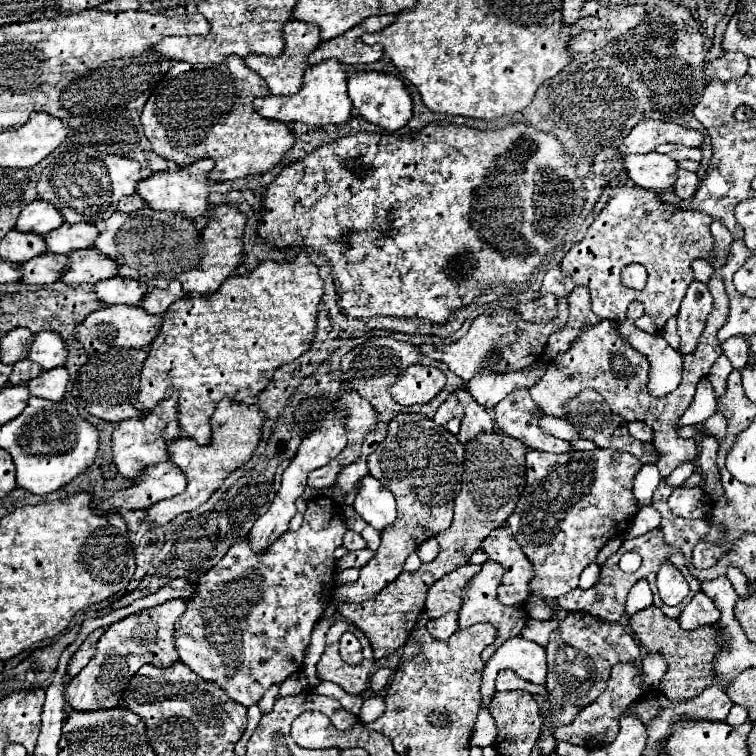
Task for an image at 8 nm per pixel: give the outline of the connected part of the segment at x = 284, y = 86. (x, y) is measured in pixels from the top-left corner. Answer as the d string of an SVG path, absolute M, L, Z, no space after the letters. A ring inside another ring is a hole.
M290 20L284 26L284 40L286 40L286 48L276 58L258 56L258 54L248 54L244 58L246 66L256 70L266 80L270 94L276 94L276 96L290 96L290 94L296 94L302 88L302 76L304 76L304 70L308 68L308 54L312 54L314 48L322 42L320 28L316 24L302 22L302 20Z

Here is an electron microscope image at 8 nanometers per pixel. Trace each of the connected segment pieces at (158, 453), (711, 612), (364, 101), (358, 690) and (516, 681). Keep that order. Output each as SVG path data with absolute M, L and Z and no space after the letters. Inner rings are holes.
M168 398L160 402L146 418L142 420L124 420L116 426L112 434L112 450L114 450L114 462L118 466L118 472L126 478L140 478L142 472L148 466L156 466L160 462L168 462L168 444L180 434L178 424L178 402L176 398Z
M700 590L692 600L690 604L682 610L678 622L684 630L696 630L700 626L712 626L716 624L720 618L720 612L718 608L712 604L712 600Z
M360 72L356 76L350 76L348 96L362 118L386 130L400 130L412 118L412 96L404 82L390 72Z
M336 620L326 634L326 652L318 662L320 680L334 682L342 686L348 694L362 694L364 690L368 690L372 674L374 674L374 658L372 658L372 648L368 638L352 622ZM344 632L352 632L362 644L364 660L358 666L348 666L342 658L338 658L338 642Z
M500 670L500 672L498 672L498 678L496 678L496 690L524 690L524 692L540 694L540 696L546 694L546 688L544 688L544 686L530 684L530 682L522 680L520 676L516 676L512 670Z

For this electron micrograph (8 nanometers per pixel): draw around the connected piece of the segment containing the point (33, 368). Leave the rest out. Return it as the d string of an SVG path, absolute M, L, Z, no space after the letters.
M20 360L14 364L14 372L10 376L10 384L22 384L28 382L32 378L36 378L42 372L40 364L32 362L32 360Z

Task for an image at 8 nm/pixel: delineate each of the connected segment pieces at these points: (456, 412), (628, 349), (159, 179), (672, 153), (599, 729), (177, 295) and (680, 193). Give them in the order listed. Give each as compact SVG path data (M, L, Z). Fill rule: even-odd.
M450 394L448 400L438 408L438 412L434 416L434 422L440 424L440 426L446 426L452 418L460 418L460 420L464 418L464 408L454 394Z
M716 244L716 246L720 250L724 250L724 256L722 256L722 260L718 260L718 258L714 260L712 266L714 266L716 272L714 272L714 278L710 278L710 282L708 282L710 294L714 298L714 310L708 316L708 324L704 328L704 334L700 336L698 348L692 354L684 356L682 384L678 386L678 390L674 394L664 396L664 398L652 398L648 394L648 390L646 390L648 368L650 368L648 360L618 336L618 332L616 332L618 324L616 322L604 320L604 322L600 322L596 326L588 326L578 336L578 340L572 344L572 348L566 354L556 356L556 360L548 366L544 378L540 378L530 390L534 402L550 416L564 416L562 404L568 402L570 398L574 398L580 390L592 388L598 394L602 394L602 398L610 404L614 414L624 416L626 420L642 420L654 430L654 446L662 452L656 466L658 466L658 470L660 470L660 474L664 478L670 476L678 464L688 462L688 460L692 462L696 458L696 454L698 454L698 440L678 438L678 434L676 434L678 420L686 412L686 408L690 406L690 402L692 402L692 398L696 394L698 380L704 378L710 372L712 364L722 354L720 342L716 340L716 332L724 326L724 320L728 318L728 296L726 296L726 290L724 290L720 270L726 264L730 246L728 244Z
M210 158L206 160L198 160L186 168L180 168L176 172L156 172L146 180L138 182L138 194L154 208L154 210L168 210L168 212L180 212L190 220L198 220L198 222L206 222L208 220L208 194L210 194L210 186L208 186L208 174L214 168L214 162Z
M664 144L660 148L656 148L660 154L668 154L674 162L682 162L682 160L702 160L702 152L698 148L686 148L686 146L674 146L674 144Z
M620 662L612 668L608 688L576 716L576 720L570 726L556 730L556 740L564 740L576 746L584 746L588 750L608 746L618 736L618 718L620 714L642 694L642 672L632 662Z
M172 280L166 290L150 290L150 294L140 304L144 306L146 312L164 316L164 312L170 308L170 304L174 304L176 300L182 300L182 298L186 298L184 290L180 288L180 284L176 284L176 280Z
M682 168L678 170L678 182L674 186L674 192L676 192L678 198L690 200L696 194L698 186L700 186L700 180L694 172L688 172L688 170L682 170Z

